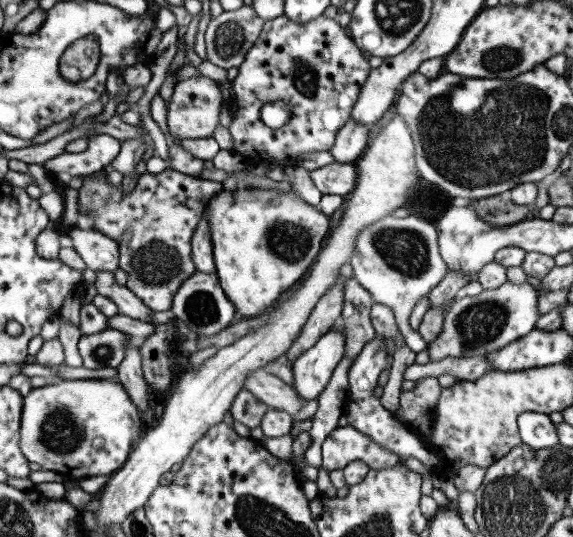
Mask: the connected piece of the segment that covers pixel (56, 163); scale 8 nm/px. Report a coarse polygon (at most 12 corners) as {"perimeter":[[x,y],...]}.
{"perimeter":[[91,135],[85,150],[40,163],[49,177],[88,176],[107,167],[120,140]]}

